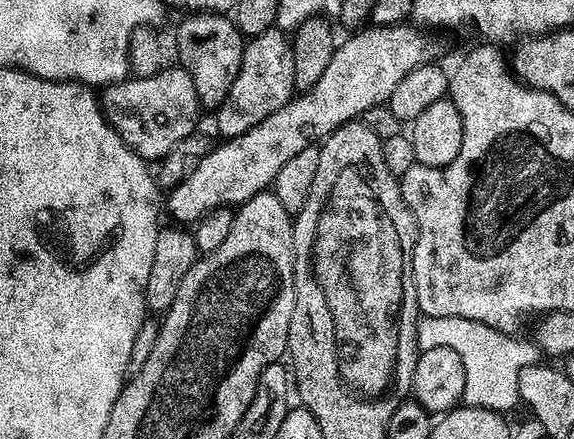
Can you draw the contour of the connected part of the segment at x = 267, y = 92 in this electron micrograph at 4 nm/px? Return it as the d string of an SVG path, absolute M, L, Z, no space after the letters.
M278 27L266 30L245 43L238 78L234 78L234 86L230 86L226 98L215 109L216 128L224 138L246 134L270 113L286 106L295 92L292 41Z

